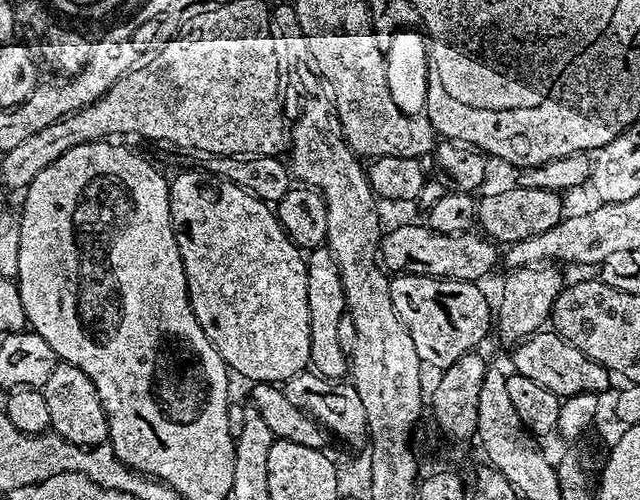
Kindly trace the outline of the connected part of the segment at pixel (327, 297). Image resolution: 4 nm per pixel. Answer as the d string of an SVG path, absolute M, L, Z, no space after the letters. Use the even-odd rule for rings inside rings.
M329 248L309 250L306 257L308 279L308 327L310 328L310 364L313 372L327 377L329 381L341 381L348 373L348 355L340 347L340 319L347 316L342 276L334 254Z

